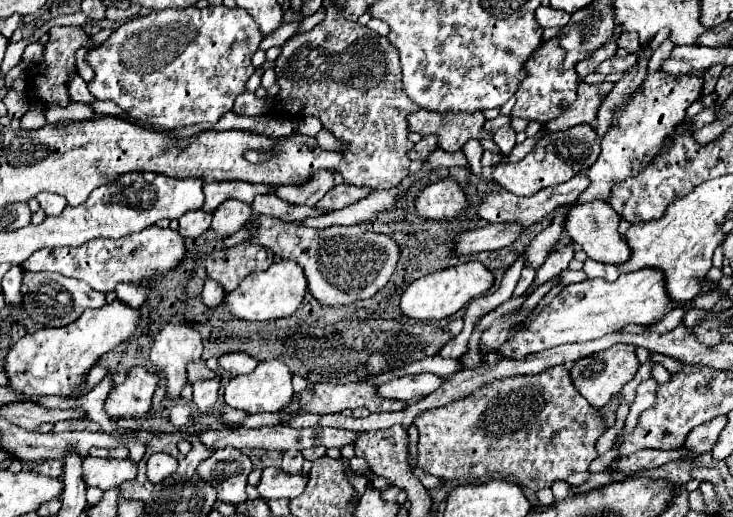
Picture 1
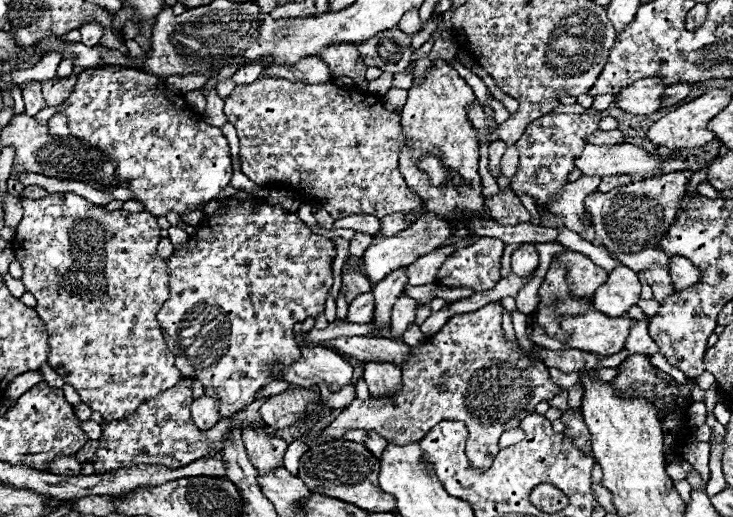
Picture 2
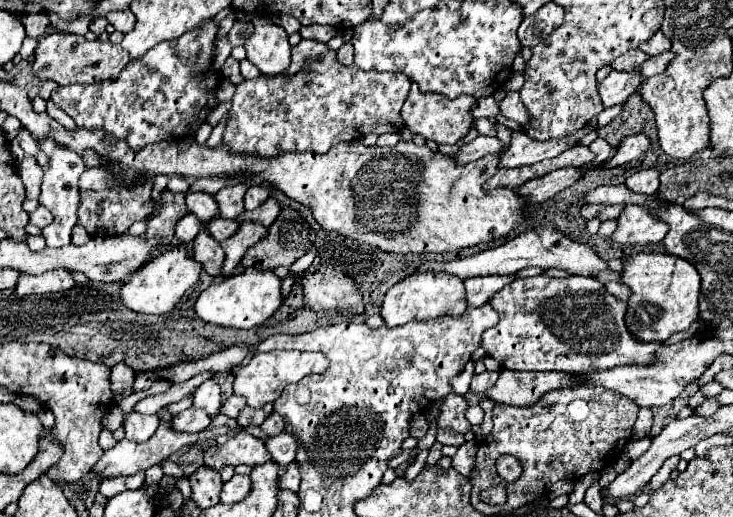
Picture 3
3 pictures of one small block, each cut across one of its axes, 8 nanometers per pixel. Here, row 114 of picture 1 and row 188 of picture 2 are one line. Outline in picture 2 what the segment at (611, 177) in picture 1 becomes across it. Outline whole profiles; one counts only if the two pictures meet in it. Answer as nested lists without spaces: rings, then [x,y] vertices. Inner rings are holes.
[[[678,170],[618,186],[606,194],[592,192],[586,198],[586,208],[592,214],[592,224],[596,228],[596,246],[606,246],[612,252],[640,252],[644,248],[656,248],[658,240],[666,236],[666,230],[676,218],[686,184],[688,178]]]

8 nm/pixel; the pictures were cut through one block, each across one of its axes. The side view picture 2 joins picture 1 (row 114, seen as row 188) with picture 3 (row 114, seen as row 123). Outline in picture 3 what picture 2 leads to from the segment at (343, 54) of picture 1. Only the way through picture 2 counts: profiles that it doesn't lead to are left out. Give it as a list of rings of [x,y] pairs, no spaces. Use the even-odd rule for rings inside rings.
[[[302,40],[298,46],[292,48],[292,64],[286,70],[286,76],[258,76],[254,80],[244,80],[236,86],[234,98],[232,98],[232,108],[230,108],[230,118],[226,122],[226,130],[224,130],[224,138],[222,144],[228,146],[232,152],[236,154],[250,154],[250,156],[262,156],[262,158],[274,158],[280,156],[284,152],[318,152],[324,154],[328,148],[332,148],[338,142],[346,142],[346,140],[360,140],[364,134],[384,134],[384,132],[398,132],[404,126],[404,120],[400,116],[400,108],[408,96],[410,90],[410,78],[406,78],[406,74],[398,74],[398,72],[362,72],[360,68],[352,66],[342,66],[336,60],[336,52],[326,48],[324,44],[316,42],[316,40]]]

